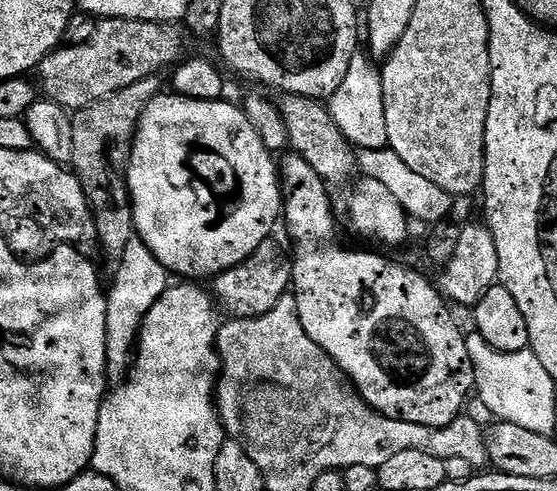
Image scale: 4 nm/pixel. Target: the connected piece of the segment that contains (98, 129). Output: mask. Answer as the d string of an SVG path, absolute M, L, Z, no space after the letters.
M149 76L132 86L124 86L116 94L92 106L77 109L72 116L72 158L70 164L80 186L94 211L97 239L111 262L121 260L124 246L136 238L134 210L130 202L130 188L126 185L126 168L130 165L130 151L138 123L148 106L160 94L158 76Z

